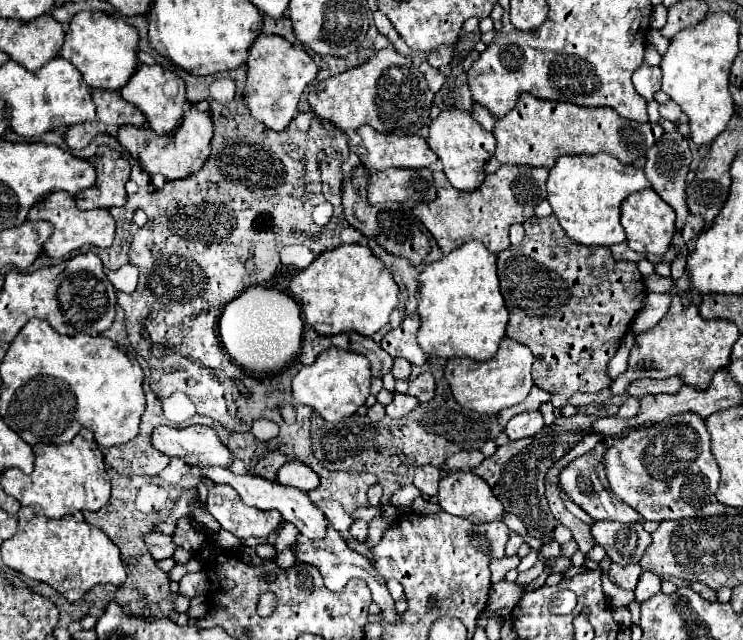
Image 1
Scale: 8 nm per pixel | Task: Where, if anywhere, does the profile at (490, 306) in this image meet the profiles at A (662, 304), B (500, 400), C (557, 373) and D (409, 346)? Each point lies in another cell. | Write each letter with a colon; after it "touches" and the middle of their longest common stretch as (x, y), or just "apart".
A: apart
B: touches (478, 361)
C: touches (502, 295)
D: touches (416, 338)

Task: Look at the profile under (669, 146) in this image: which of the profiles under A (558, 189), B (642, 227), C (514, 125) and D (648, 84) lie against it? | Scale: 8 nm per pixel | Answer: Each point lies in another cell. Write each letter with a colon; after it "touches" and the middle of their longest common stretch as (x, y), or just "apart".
A: touches (646, 177)
B: touches (666, 203)
C: touches (654, 144)
D: apart

